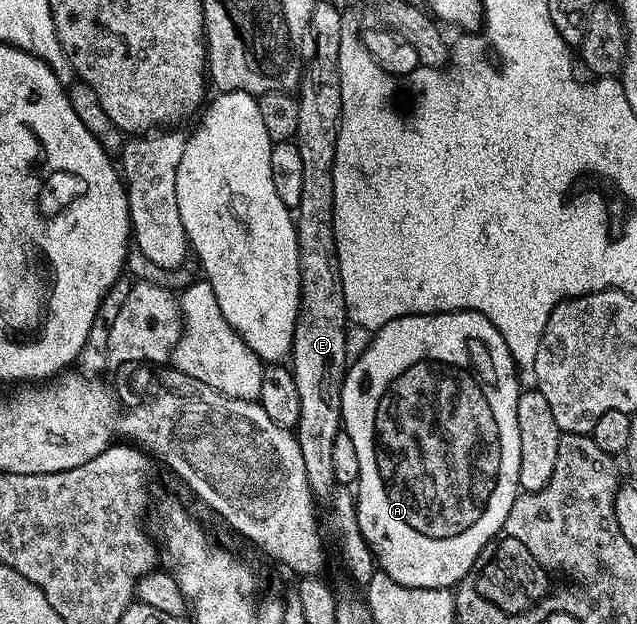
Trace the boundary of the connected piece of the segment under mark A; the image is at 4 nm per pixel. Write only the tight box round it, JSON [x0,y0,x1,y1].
[341,310,521,588]

